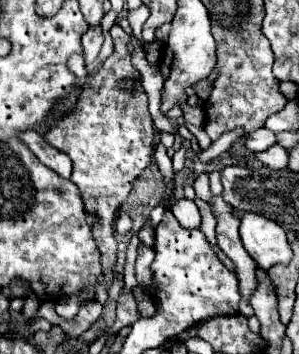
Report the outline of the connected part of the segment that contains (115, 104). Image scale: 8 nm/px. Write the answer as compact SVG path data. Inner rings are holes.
M114 25L110 35L114 39L114 51L98 69L98 73L88 77L74 113L64 117L44 135L52 147L60 149L72 159L74 169L70 181L80 189L86 213L92 223L94 239L102 253L104 271L116 263L114 213L128 197L134 179L152 163L156 139L156 129L148 113L148 95L142 87L142 75L132 65L132 53L128 51L130 35L120 25ZM126 81L134 81L132 91L122 87Z

